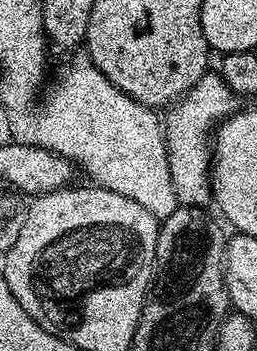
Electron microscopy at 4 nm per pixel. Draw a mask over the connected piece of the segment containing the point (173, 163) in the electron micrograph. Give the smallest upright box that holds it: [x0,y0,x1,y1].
[165,74,236,206]

